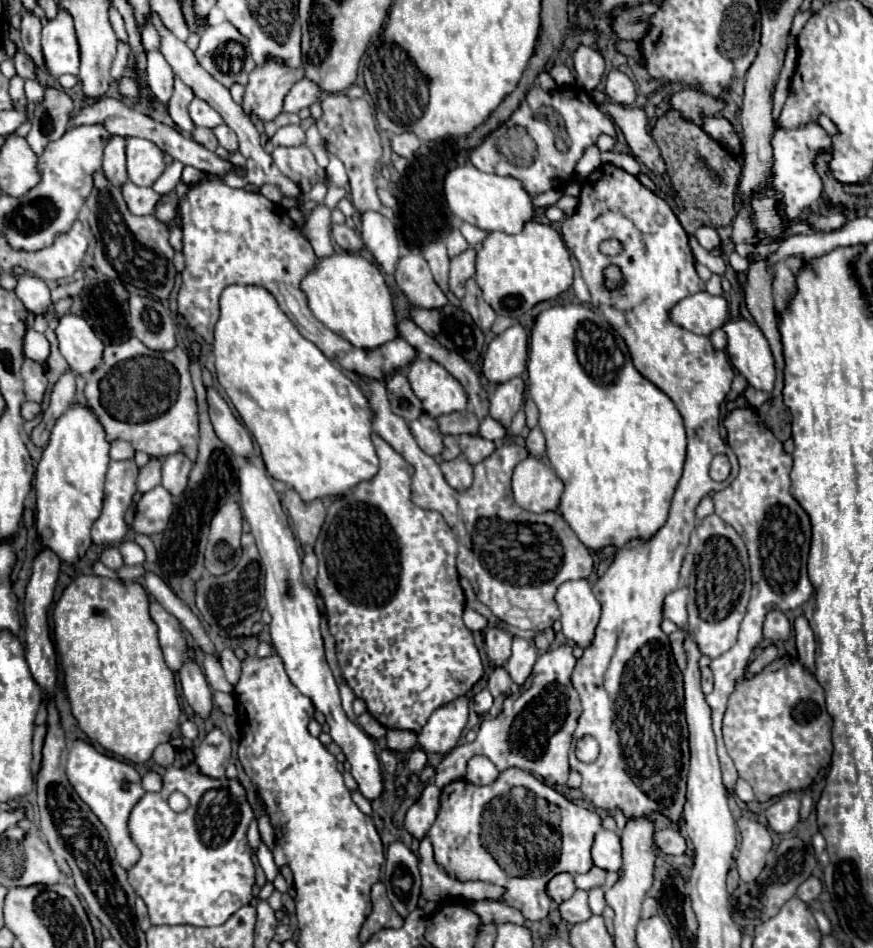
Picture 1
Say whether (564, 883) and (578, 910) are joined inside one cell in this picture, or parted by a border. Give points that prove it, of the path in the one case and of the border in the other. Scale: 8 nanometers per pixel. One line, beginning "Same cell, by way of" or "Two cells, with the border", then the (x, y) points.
Two cells, with the border (559, 904), (565, 902), (566, 900), (569, 900), (574, 895), (574, 892), (577, 889)

